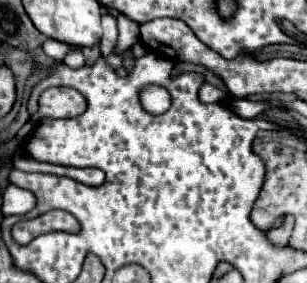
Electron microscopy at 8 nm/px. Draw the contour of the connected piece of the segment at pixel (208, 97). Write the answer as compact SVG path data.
M205 83L199 90L199 99L205 103L216 103L222 99L226 99L226 94L221 91L219 88L212 86L211 84Z

